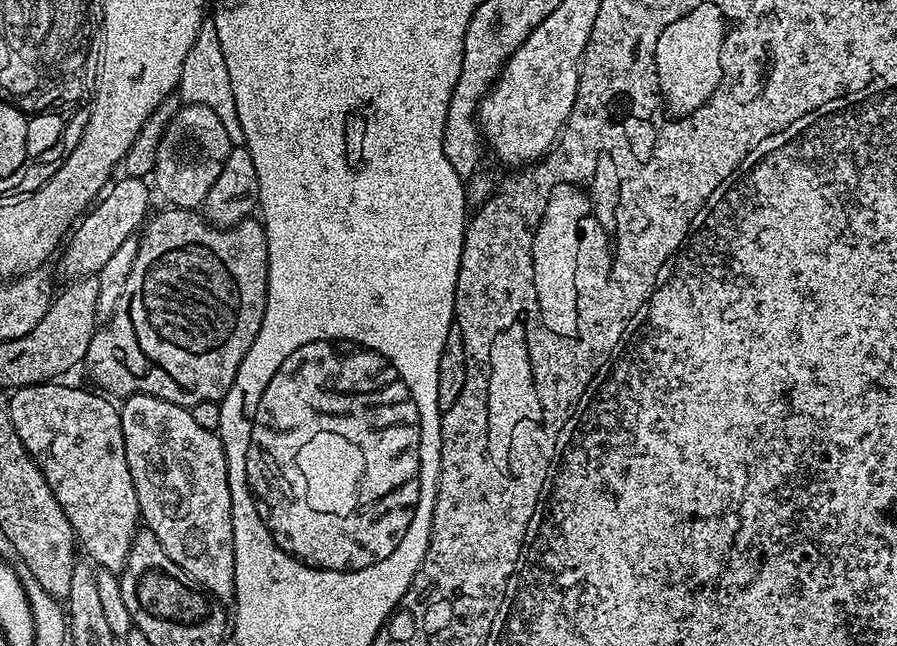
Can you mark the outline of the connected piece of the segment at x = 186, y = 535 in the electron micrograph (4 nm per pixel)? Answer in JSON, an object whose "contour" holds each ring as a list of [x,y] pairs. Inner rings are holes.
{"contour":[[[152,395],[125,397],[121,403],[119,413],[120,421],[122,422],[124,445],[126,446],[126,462],[130,467],[130,478],[134,482],[134,490],[138,494],[140,515],[147,531],[156,535],[162,550],[166,550],[166,554],[170,554],[170,558],[174,558],[174,562],[178,562],[178,566],[182,566],[182,570],[186,570],[188,577],[199,588],[203,588],[205,593],[211,594],[217,601],[219,601],[218,599],[231,601],[236,594],[234,590],[234,522],[232,521],[228,463],[225,458],[224,444],[221,442],[219,435],[216,432],[203,430],[202,426],[194,421],[189,409],[180,407],[176,403],[166,402],[164,399],[154,398]]]}

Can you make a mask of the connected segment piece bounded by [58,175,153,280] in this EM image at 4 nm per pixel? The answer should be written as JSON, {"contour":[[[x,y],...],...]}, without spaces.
{"contour":[[[121,175],[119,179],[84,213],[67,237],[58,258],[60,272],[67,278],[80,280],[84,276],[100,276],[103,268],[123,250],[132,231],[136,227],[137,231],[149,219],[148,207],[152,204],[153,193],[150,188],[148,193],[148,188],[144,185],[147,183],[139,176]]]}

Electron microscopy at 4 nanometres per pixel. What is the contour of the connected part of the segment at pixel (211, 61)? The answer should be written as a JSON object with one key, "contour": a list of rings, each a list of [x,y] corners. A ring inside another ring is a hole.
{"contour":[[[205,18],[200,24],[198,34],[194,38],[194,46],[190,46],[186,62],[182,62],[178,96],[181,96],[184,104],[210,106],[210,110],[218,114],[222,126],[226,126],[226,134],[233,148],[244,147],[242,122],[238,122],[238,106],[234,106],[234,90],[230,87],[230,73],[226,70],[226,54],[222,54],[222,46],[218,42],[218,30],[211,18]]]}

